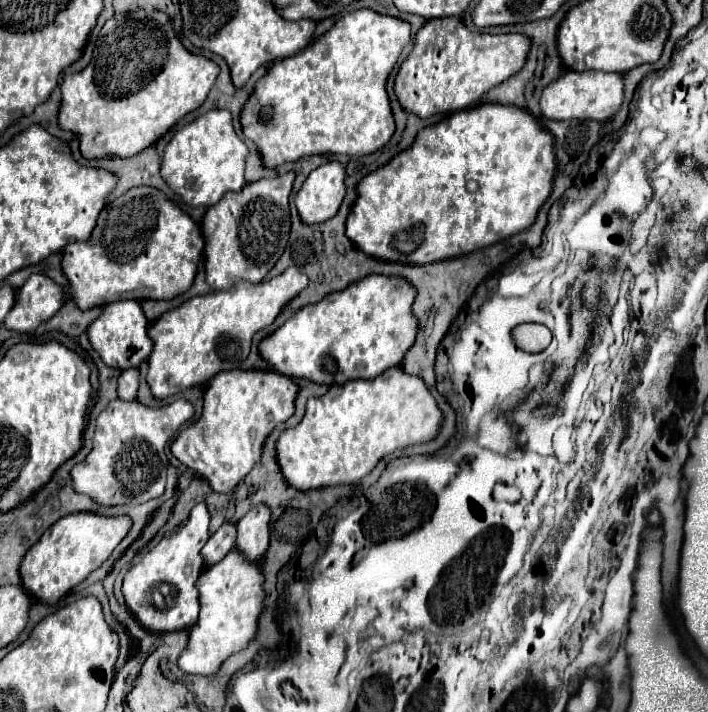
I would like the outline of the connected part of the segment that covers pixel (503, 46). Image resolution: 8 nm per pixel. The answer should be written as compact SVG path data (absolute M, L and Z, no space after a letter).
M460 18L428 20L414 38L414 48L400 64L394 92L400 106L426 120L438 112L464 110L496 84L514 76L526 62L530 38L524 34L476 34Z

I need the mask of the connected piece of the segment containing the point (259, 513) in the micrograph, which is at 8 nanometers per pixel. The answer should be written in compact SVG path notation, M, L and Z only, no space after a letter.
M258 504L236 524L238 526L236 550L242 552L248 562L260 560L268 548L268 538L270 538L268 520L270 520L268 506Z

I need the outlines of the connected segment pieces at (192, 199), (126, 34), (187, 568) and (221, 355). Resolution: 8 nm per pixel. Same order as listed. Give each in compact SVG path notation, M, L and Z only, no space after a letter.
M210 110L198 116L194 122L182 126L166 144L162 156L162 178L174 194L178 194L188 206L212 206L226 192L238 192L244 180L244 160L248 148L238 138L232 126L228 110Z
M144 8L116 16L102 26L90 64L76 74L64 76L58 124L62 130L78 136L84 158L130 158L136 156L136 152L152 146L188 112L200 108L218 72L220 68L216 62L196 56L182 46L172 30L170 18L164 12Z
M196 504L190 518L180 524L168 538L164 536L138 564L134 564L122 584L122 594L128 610L136 620L150 632L174 632L188 630L198 616L198 590L196 580L204 568L204 558L200 556L202 546L208 540L210 514L204 504Z
M290 266L272 280L260 284L238 280L228 290L194 296L164 312L148 328L148 336L154 342L146 374L152 396L156 400L164 400L186 388L206 384L216 372L240 368L240 362L244 362L250 352L252 336L270 326L282 308L306 286L308 276L304 276L296 266Z

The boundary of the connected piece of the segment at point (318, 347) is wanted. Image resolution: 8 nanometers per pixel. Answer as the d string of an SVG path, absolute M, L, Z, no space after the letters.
M372 274L364 280L350 284L340 292L332 292L324 296L320 302L308 304L300 308L284 326L280 326L274 334L266 336L258 350L260 356L280 374L290 378L306 378L316 384L344 384L356 378L376 378L380 372L400 366L404 354L416 340L416 318L412 316L412 300L416 298L416 290L408 280L400 276L382 276Z

